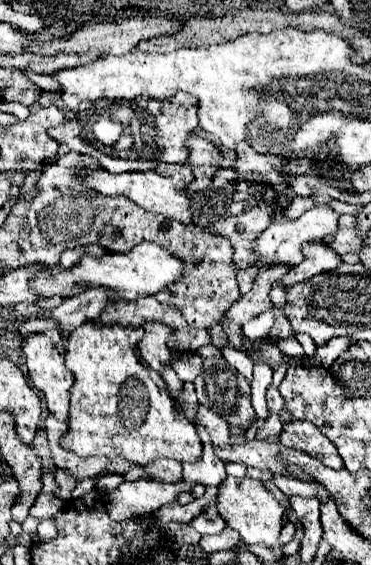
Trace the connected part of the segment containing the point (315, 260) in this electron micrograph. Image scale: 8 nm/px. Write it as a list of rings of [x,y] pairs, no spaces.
[[[322,243],[302,245],[302,253],[304,253],[304,261],[300,265],[290,267],[290,271],[278,281],[282,287],[292,287],[294,283],[302,283],[324,271],[334,271],[336,267],[342,265],[340,257]]]

